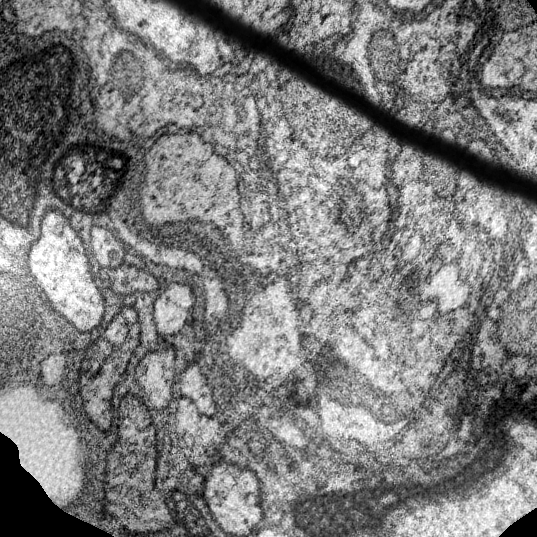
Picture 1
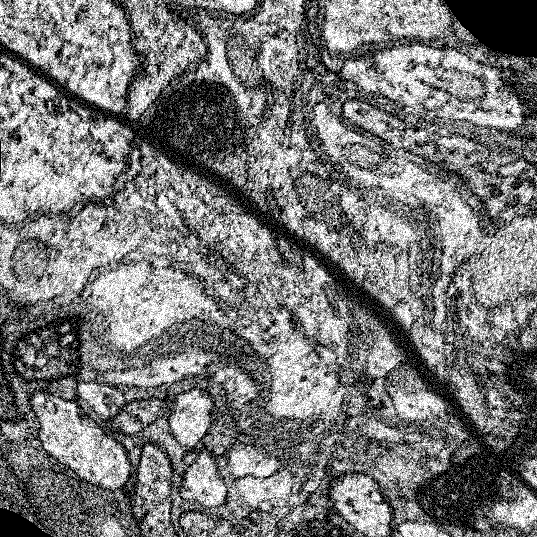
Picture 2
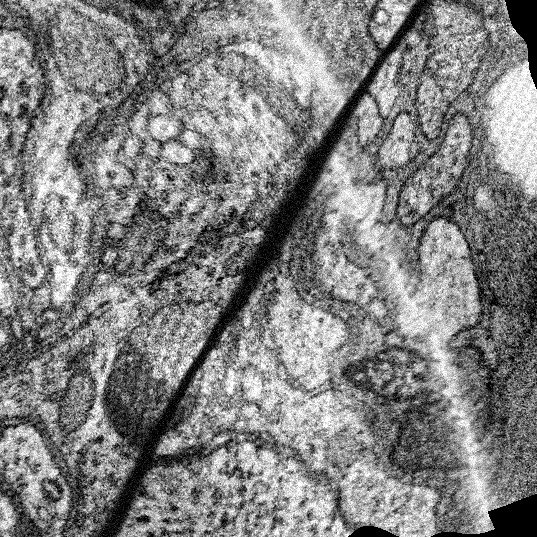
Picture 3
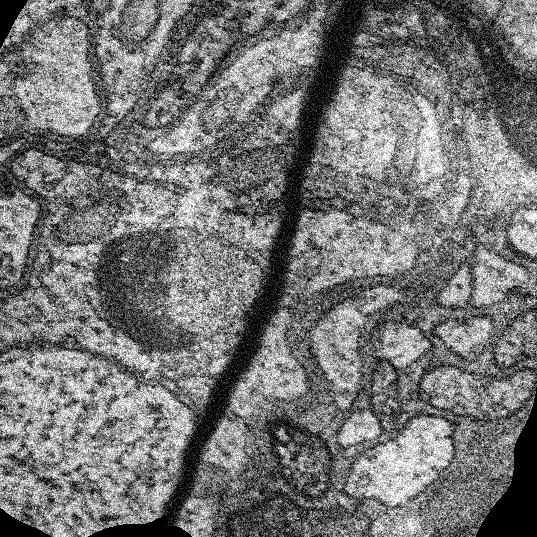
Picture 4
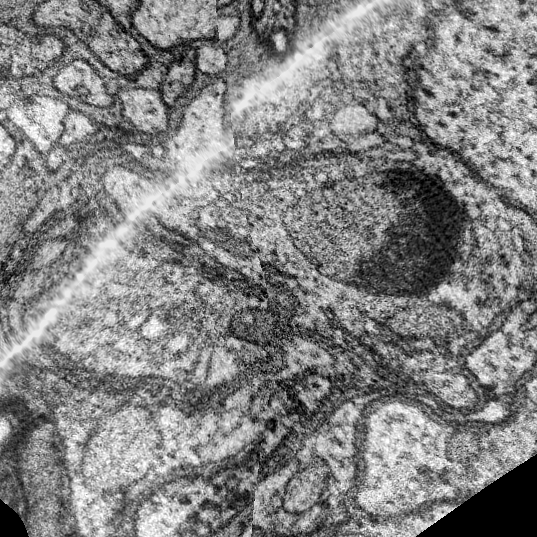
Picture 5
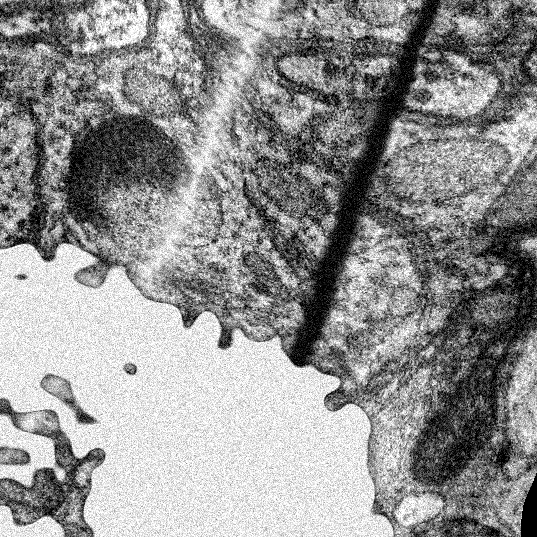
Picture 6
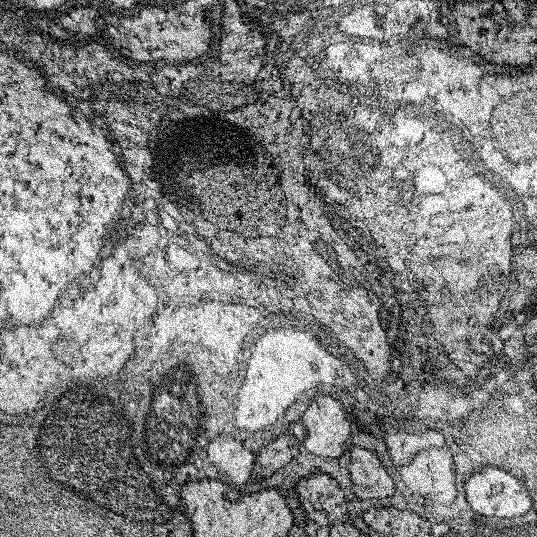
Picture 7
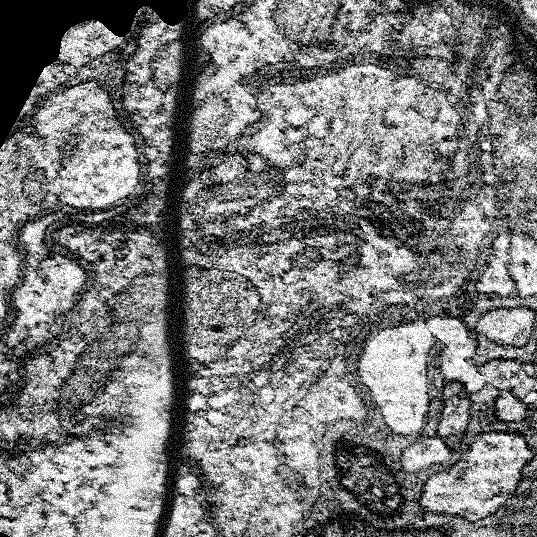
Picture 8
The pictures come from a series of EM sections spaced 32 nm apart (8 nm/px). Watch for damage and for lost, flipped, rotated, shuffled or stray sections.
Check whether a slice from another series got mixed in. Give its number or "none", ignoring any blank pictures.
none

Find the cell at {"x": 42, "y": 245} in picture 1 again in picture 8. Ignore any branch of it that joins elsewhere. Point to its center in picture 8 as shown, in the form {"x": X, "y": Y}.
{"x": 478, "y": 485}

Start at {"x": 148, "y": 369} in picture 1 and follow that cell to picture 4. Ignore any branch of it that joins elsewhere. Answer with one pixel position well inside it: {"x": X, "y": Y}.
{"x": 468, "y": 338}

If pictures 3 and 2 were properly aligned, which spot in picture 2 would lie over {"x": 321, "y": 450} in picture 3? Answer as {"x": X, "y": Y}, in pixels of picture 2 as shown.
{"x": 48, "y": 238}

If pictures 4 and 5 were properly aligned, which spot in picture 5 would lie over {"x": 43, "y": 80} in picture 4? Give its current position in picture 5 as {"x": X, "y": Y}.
{"x": 416, "y": 464}

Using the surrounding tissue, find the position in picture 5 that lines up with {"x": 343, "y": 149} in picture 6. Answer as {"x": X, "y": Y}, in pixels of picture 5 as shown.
{"x": 253, "y": 391}

